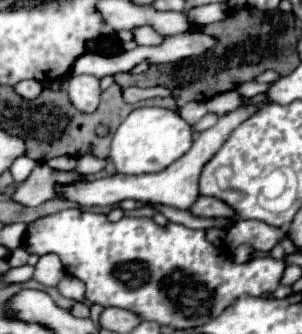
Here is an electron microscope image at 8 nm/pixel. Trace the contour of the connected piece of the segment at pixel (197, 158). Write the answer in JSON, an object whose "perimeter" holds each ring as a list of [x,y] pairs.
{"perimeter":[[[242,105],[230,113],[224,113],[212,129],[196,135],[194,145],[190,147],[190,151],[186,155],[182,155],[178,161],[174,161],[170,167],[166,167],[160,173],[152,173],[152,175],[120,175],[120,173],[116,173],[112,177],[94,179],[94,181],[78,179],[68,185],[56,185],[58,199],[72,201],[80,207],[114,207],[114,205],[122,203],[124,199],[138,199],[144,203],[162,203],[162,205],[170,205],[176,209],[188,209],[194,203],[194,199],[198,197],[198,177],[200,177],[204,163],[208,163],[212,159],[212,155],[222,147],[222,143],[230,135],[230,131],[234,131],[254,111],[256,111],[254,105]]]}

